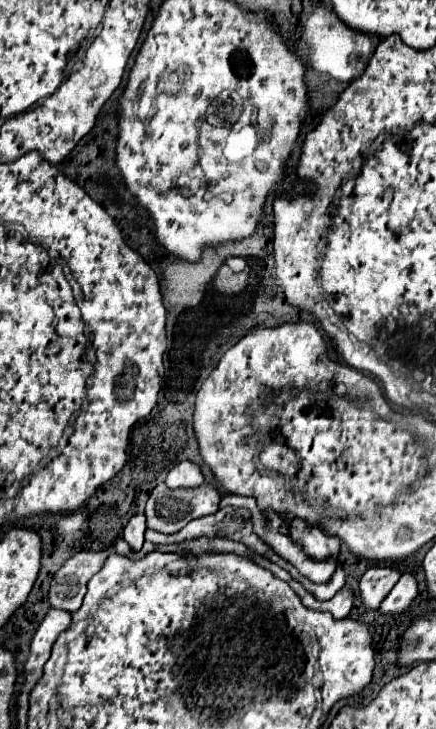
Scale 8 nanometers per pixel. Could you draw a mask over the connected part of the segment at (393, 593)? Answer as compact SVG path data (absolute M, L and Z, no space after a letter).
M403 573L401 579L397 581L397 585L383 599L379 611L383 615L387 615L387 613L399 615L399 613L409 609L409 605L413 603L415 597L417 597L417 581L415 581L415 577L411 573Z

